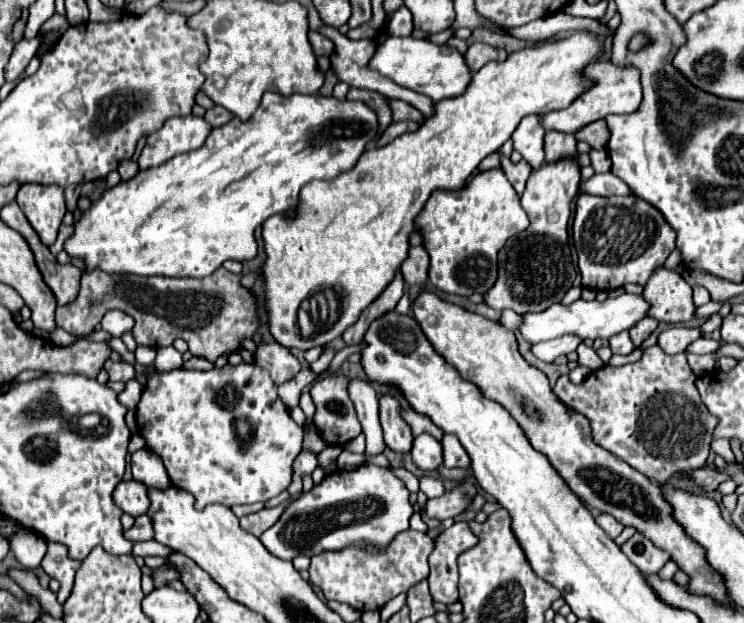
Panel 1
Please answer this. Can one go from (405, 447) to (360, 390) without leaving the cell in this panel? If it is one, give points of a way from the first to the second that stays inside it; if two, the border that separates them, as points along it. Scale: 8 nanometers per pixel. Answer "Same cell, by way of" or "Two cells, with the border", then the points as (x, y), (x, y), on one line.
Two cells, with the border (378, 399), (380, 409), (380, 422), (384, 433), (384, 442), (386, 446)

